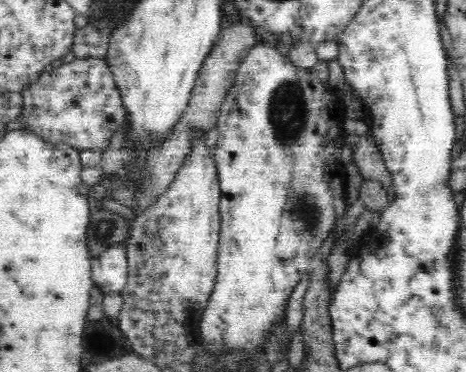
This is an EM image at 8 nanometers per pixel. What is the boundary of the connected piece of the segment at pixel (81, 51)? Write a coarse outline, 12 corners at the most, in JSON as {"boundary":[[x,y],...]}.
{"boundary":[[87,24],[75,31],[77,59],[101,58],[109,35]]}

